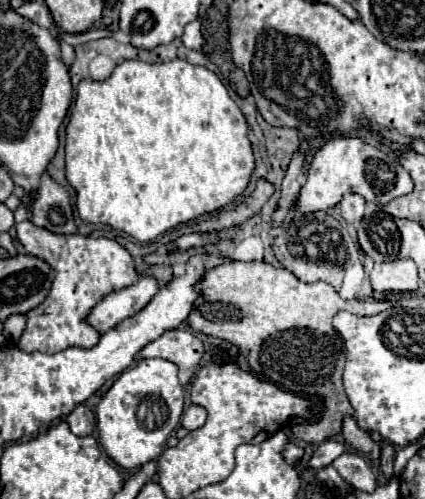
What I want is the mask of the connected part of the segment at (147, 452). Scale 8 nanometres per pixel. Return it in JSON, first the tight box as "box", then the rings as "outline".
{"box":[97,358,185,468],"outline":[[[143,358],[127,368],[97,404],[100,447],[121,468],[139,468],[159,458],[169,434],[177,428],[185,404],[185,390],[177,378],[177,366],[161,358]]]}

